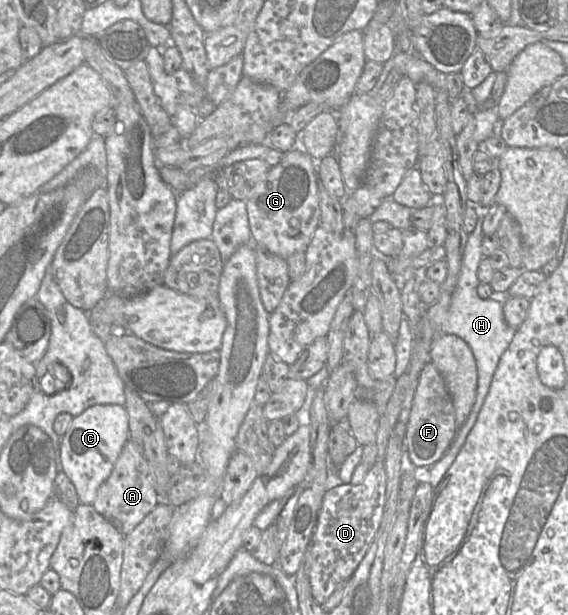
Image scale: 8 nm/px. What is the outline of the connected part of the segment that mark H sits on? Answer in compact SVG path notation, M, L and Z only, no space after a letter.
M469 199L466 201L466 206L475 210L478 217L477 224L474 231L469 234L466 247L464 249L457 287L451 297L448 319L443 323L441 330L443 334L452 334L462 338L471 348L476 361L478 386L476 391L476 400L467 420L458 429L456 436L446 453L429 469L429 483L433 487L435 487L440 482L441 478L449 469L457 457L461 447L463 446L467 435L474 426L486 395L489 391L492 377L497 368L500 357L510 345L516 331L506 323L503 315L502 303L493 299L481 299L478 296L477 287L480 282L477 276L477 270L480 261L483 259L481 250L481 244L484 235L482 231L482 223L490 207L483 206L480 203L471 201Z

